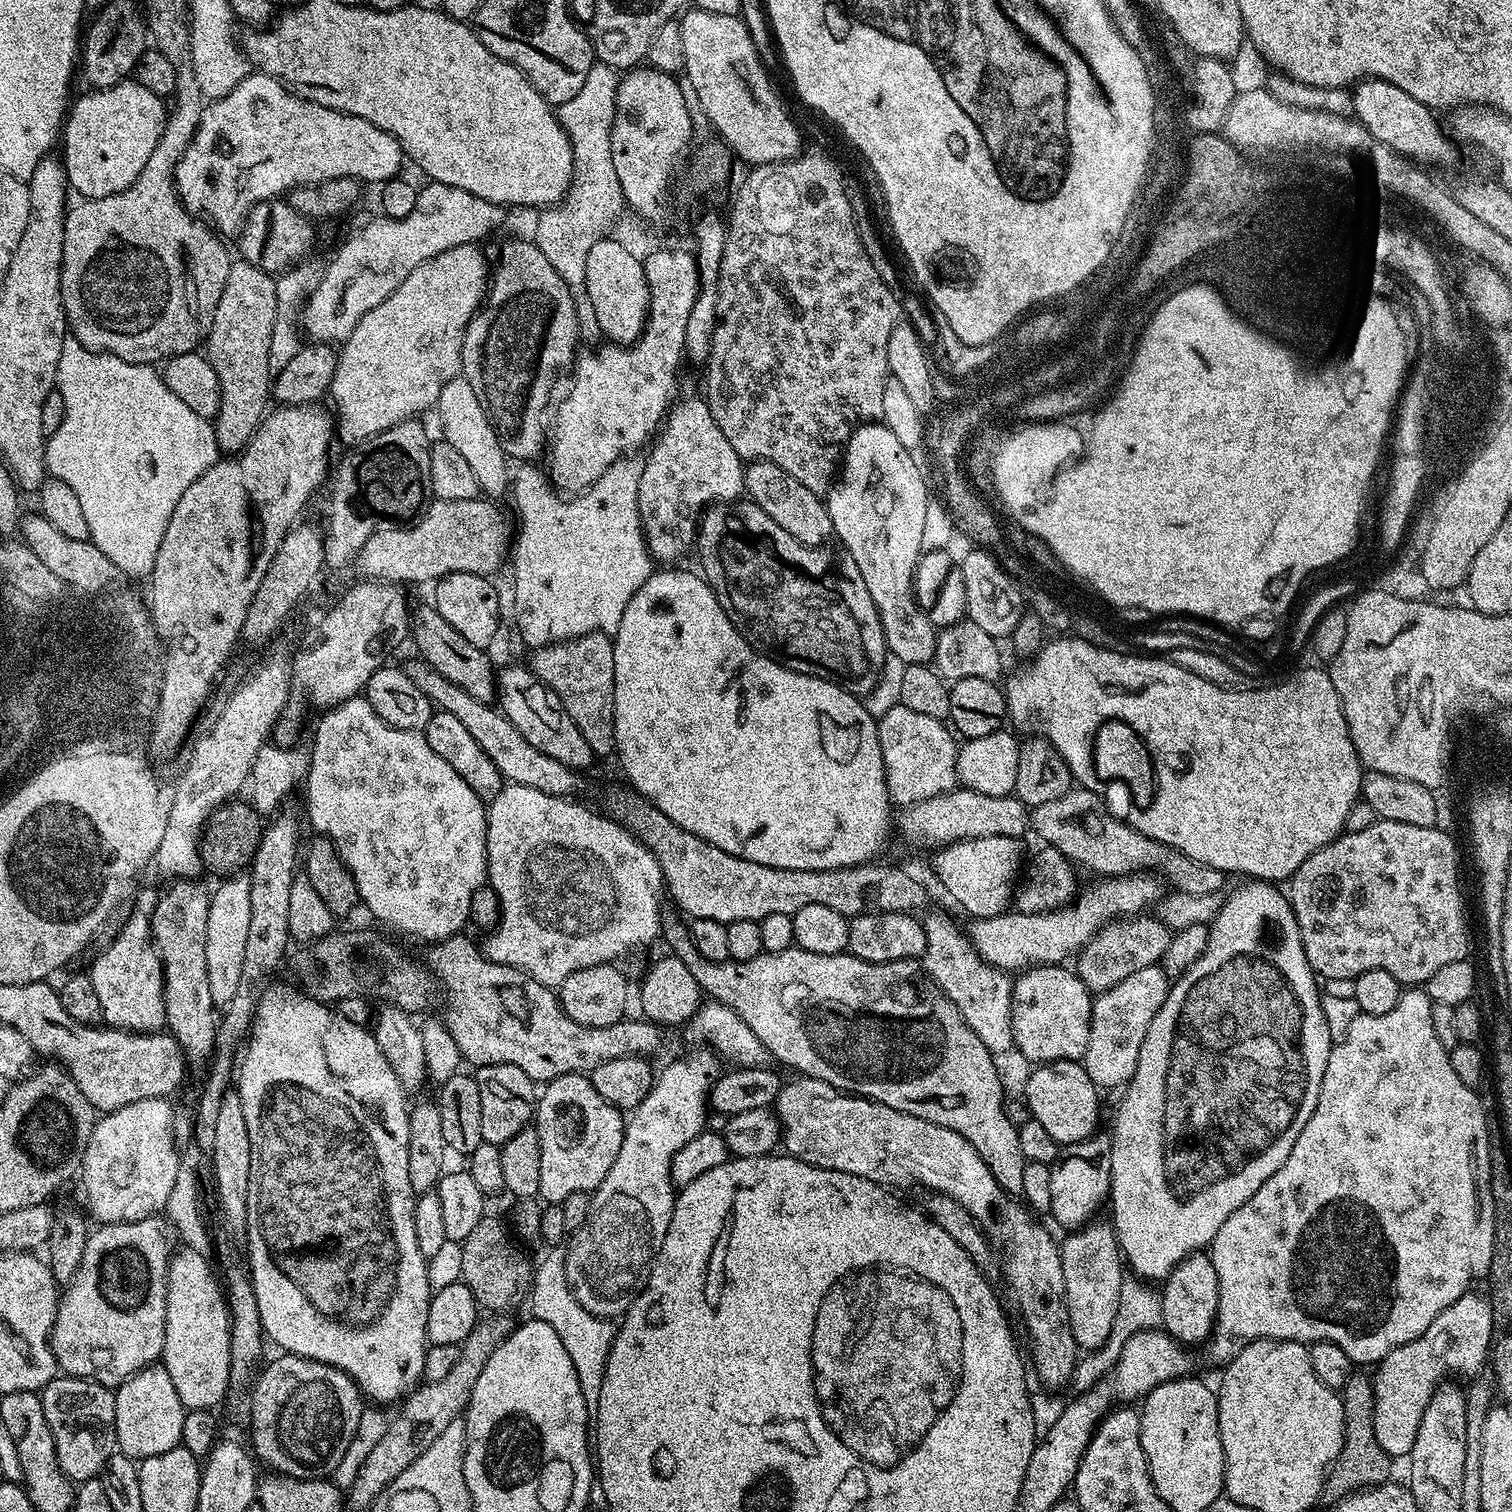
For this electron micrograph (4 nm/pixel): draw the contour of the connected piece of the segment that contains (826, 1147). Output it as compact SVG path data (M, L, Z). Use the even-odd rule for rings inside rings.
M792 1078L792 1080L783 1085L780 1093L776 1098L774 1111L776 1117L780 1120L782 1129L782 1148L787 1155L798 1158L807 1164L813 1164L819 1168L829 1168L830 1170L838 1170L839 1172L849 1172L855 1176L861 1176L867 1180L872 1180L875 1184L885 1186L896 1186L892 1184L921 1184L924 1188L929 1188L929 1193L943 1194L952 1197L954 1202L958 1202L965 1210L972 1215L973 1220L980 1225L981 1229L986 1233L989 1241L996 1242L1001 1240L1004 1243L1004 1276L1008 1279L1008 1288L1012 1291L1014 1299L1020 1303L1020 1312L1024 1315L1024 1324L1028 1327L1028 1336L1032 1339L1032 1360L1036 1363L1036 1376L1045 1384L1043 1386L1048 1390L1060 1390L1065 1383L1071 1381L1072 1374L1076 1368L1078 1361L1078 1349L1072 1331L1070 1330L1070 1318L1068 1317L1068 1303L1066 1302L1066 1282L1062 1274L1062 1258L1060 1257L1060 1245L1052 1236L1039 1224L1037 1217L1019 1199L1013 1198L1005 1192L1002 1186L998 1186L998 1182L994 1178L994 1174L990 1174L990 1170L986 1166L986 1162L982 1162L982 1158L978 1154L978 1150L974 1150L974 1146L970 1146L970 1142L966 1142L966 1138L962 1138L962 1134L958 1134L954 1130L946 1130L946 1126L938 1126L934 1122L926 1122L926 1118L914 1118L914 1114L906 1114L902 1110L894 1110L890 1106L880 1104L876 1100L865 1100L863 1096L853 1096L851 1094L828 1094L832 1096L819 1096L820 1091L825 1091L826 1085L821 1080L810 1080L807 1078Z

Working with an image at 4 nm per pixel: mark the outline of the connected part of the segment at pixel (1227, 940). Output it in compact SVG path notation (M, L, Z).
M1249 879L1241 888L1236 888L1227 897L1223 897L1218 914L1208 929L1208 945L1206 950L1181 976L1171 981L1166 1002L1162 1002L1162 1010L1154 1014L1150 1022L1150 1030L1146 1030L1146 1042L1142 1042L1142 1050L1138 1050L1138 1066L1123 1089L1124 1097L1116 1108L1116 1117L1112 1120L1112 1190L1110 1205L1112 1217L1110 1223L1116 1230L1116 1242L1121 1253L1126 1257L1129 1269L1141 1281L1162 1282L1177 1268L1191 1252L1207 1249L1212 1243L1214 1234L1250 1198L1254 1198L1258 1186L1270 1178L1290 1158L1290 1150L1294 1150L1294 1142L1298 1142L1298 1134L1302 1134L1302 1126L1314 1114L1314 1106L1318 1102L1318 1090L1322 1086L1322 1074L1326 1074L1326 1062L1332 1053L1334 1041L1330 1038L1330 1030L1326 1026L1326 1014L1322 1014L1318 987L1318 977L1312 971L1310 962L1306 962L1306 950L1302 950L1302 936L1298 934L1298 922L1294 918L1294 910L1288 897L1280 892L1275 883Z

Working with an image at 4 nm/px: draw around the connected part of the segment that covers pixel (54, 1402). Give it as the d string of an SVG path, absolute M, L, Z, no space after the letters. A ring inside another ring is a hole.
M60 1374L43 1388L40 1401L50 1426L50 1434L54 1434L58 1462L68 1479L73 1482L97 1479L108 1465L109 1458L117 1451L115 1391L96 1380Z

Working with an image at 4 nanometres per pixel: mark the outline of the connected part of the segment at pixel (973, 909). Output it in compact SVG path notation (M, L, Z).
M995 836L960 840L957 844L943 845L935 853L937 878L944 883L945 890L969 912L969 917L1001 916L1009 911L1014 900L1014 881L1022 868L1020 848L1016 844L1019 843L1013 837Z

